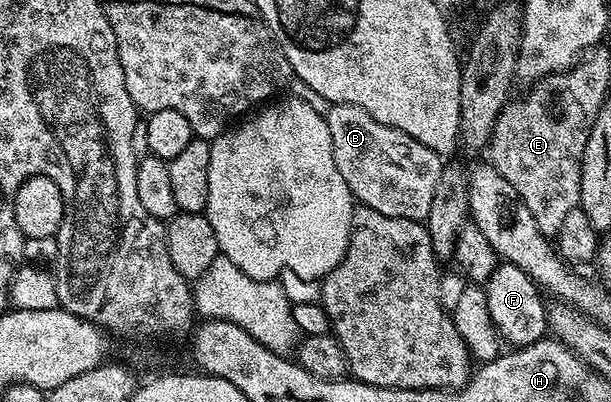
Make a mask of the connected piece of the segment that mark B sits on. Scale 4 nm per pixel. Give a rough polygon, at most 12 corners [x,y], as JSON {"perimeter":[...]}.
{"perimeter":[[347,103],[325,115],[361,206],[424,221],[443,156]]}

